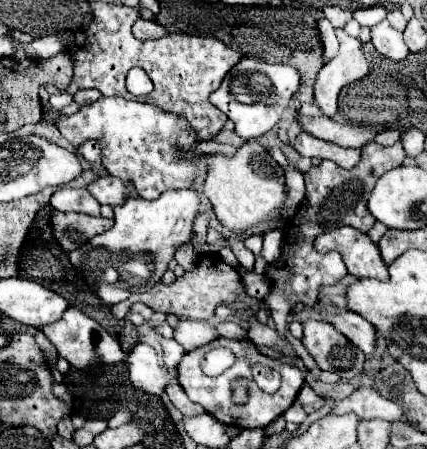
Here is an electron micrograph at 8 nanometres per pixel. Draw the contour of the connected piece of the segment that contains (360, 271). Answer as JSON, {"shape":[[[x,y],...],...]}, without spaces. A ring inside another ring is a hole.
{"shape":[[[341,226],[329,234],[319,236],[315,240],[315,248],[319,252],[339,252],[349,274],[353,274],[355,278],[389,278],[387,264],[383,262],[377,244],[353,226]]]}

